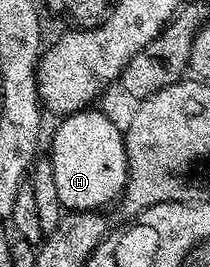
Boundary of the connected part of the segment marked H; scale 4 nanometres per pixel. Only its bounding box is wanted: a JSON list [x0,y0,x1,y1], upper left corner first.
[49,112,127,212]

